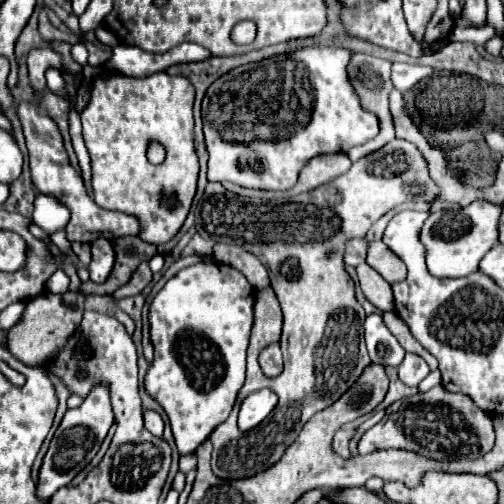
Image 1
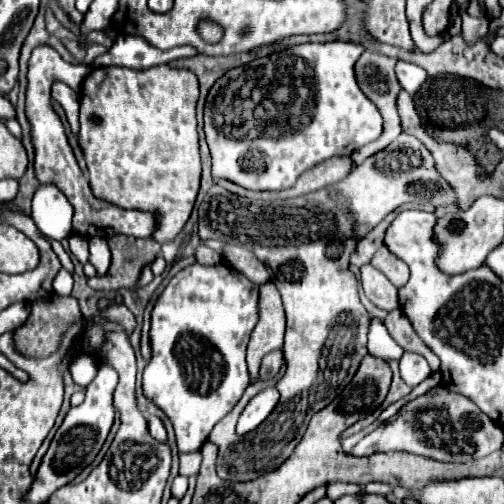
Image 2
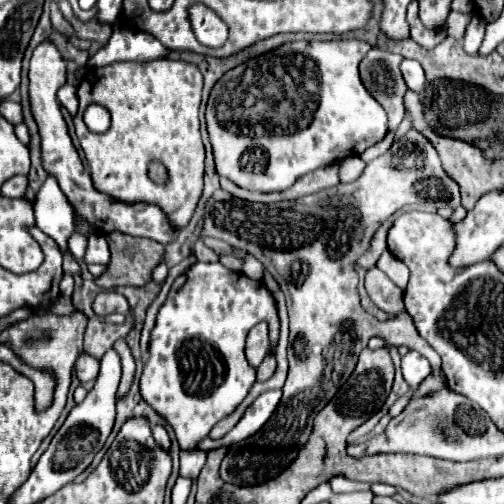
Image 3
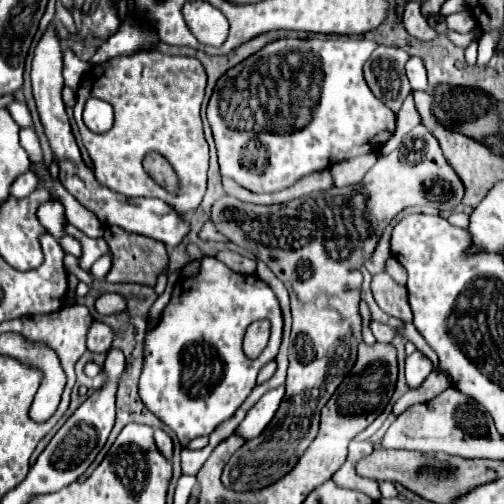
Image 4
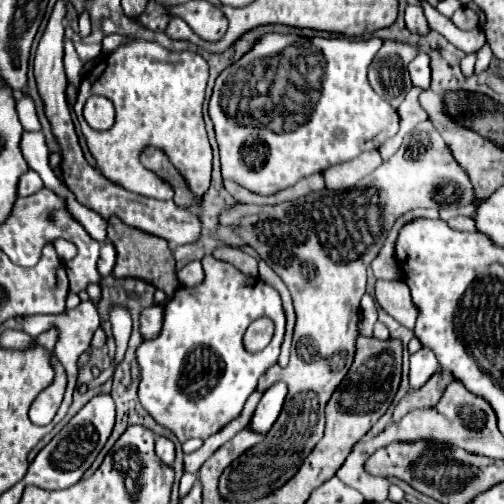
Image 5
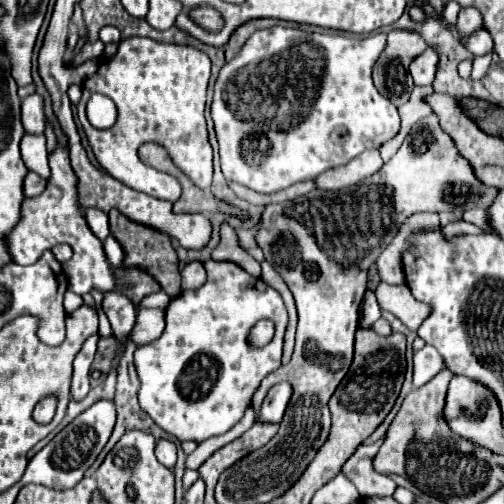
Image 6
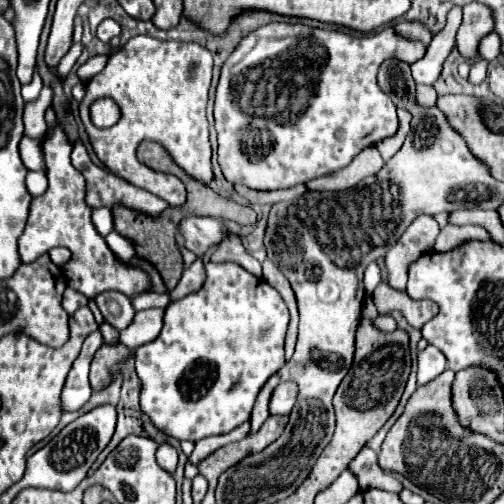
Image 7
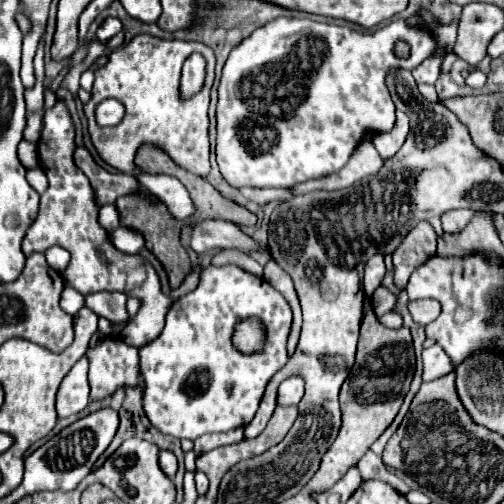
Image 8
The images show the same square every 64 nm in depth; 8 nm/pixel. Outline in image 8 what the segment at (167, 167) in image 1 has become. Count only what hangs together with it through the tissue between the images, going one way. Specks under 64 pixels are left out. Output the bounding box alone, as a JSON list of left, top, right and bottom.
[83,34,216,220]

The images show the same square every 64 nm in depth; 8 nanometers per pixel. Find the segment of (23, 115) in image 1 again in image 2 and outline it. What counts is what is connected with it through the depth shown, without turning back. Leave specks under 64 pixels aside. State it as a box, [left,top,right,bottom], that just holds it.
[26,44,156,238]

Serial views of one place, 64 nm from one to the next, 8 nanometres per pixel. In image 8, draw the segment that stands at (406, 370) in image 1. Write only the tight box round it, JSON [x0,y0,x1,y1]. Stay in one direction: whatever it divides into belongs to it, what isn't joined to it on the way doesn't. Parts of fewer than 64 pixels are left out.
[422,344,454,382]

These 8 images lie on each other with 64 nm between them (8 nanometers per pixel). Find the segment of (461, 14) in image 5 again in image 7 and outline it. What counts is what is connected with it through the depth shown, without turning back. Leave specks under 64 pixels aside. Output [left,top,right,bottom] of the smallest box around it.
[456,2,494,60]

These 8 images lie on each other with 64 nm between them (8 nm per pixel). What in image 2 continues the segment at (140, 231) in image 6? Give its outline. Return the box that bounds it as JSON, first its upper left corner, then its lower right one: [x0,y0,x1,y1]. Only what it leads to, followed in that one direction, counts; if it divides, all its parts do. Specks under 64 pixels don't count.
[88,236,160,292]

